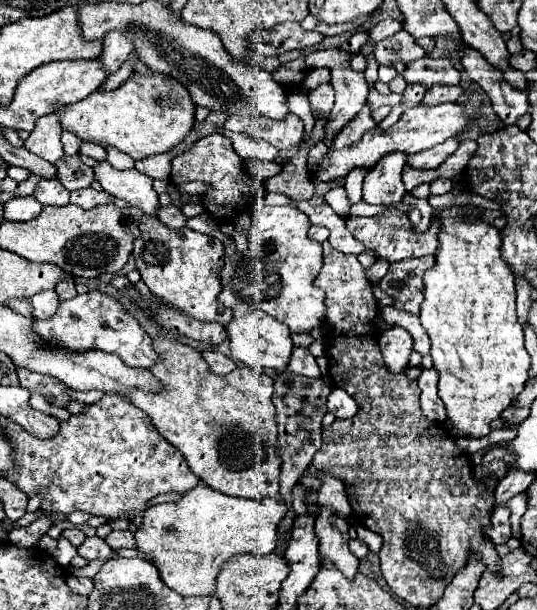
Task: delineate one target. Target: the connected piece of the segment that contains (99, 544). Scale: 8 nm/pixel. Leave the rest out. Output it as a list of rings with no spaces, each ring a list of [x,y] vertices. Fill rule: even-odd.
[[[87,538],[79,548],[79,556],[83,556],[85,560],[109,560],[113,558],[113,550],[109,548],[109,544],[103,538]]]

